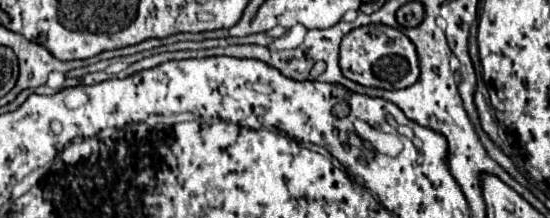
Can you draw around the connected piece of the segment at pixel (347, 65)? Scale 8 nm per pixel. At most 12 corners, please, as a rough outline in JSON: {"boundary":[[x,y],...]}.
{"boundary":[[384,24],[342,38],[340,70],[386,90],[420,76],[414,44]]}

